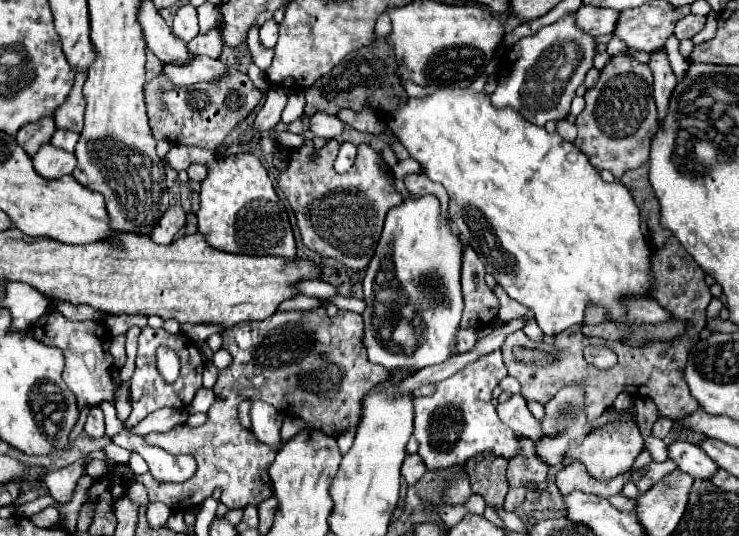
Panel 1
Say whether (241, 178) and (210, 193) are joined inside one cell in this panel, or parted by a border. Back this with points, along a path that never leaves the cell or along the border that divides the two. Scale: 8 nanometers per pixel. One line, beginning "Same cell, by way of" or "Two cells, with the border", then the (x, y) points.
Same cell, by way of (226, 199)

